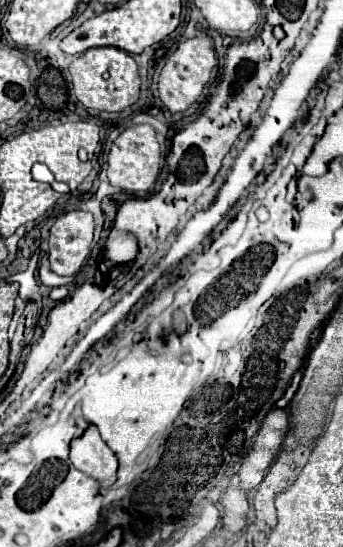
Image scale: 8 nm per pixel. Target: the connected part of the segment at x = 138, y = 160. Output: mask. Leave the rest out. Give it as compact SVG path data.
M134 124L126 128L112 142L112 148L108 154L108 180L112 186L130 194L144 194L154 188L160 168L162 168L162 152L160 152L160 144L156 142L156 134L152 126Z

